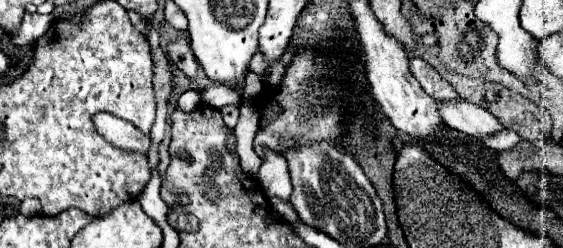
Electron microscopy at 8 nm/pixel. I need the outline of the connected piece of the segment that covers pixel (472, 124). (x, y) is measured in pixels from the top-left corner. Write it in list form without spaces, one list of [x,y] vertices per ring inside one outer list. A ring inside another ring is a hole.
[[[436,100],[440,118],[454,130],[470,136],[486,136],[504,130],[504,126],[486,110],[464,100]]]

